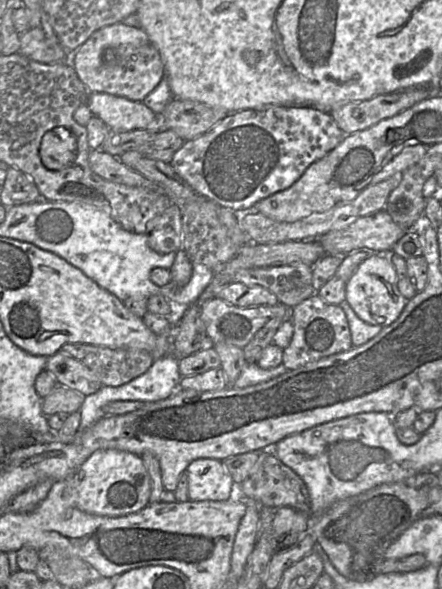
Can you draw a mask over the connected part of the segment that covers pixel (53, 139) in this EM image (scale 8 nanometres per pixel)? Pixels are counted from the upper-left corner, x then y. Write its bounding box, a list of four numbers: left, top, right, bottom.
[39,126,76,170]

